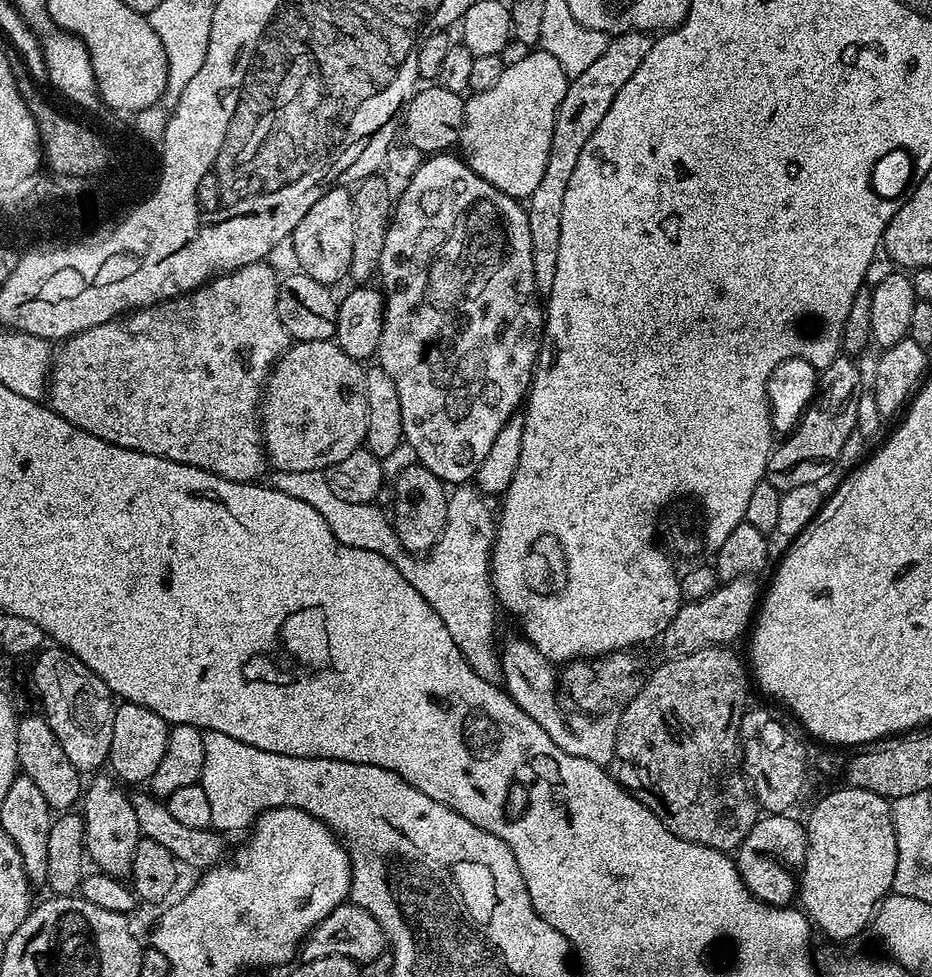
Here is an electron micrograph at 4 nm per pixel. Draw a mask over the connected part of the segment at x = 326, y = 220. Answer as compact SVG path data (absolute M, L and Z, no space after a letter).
M344 186L329 188L310 210L306 210L306 218L298 222L292 231L290 245L296 255L299 271L329 286L347 277L350 266L350 253L354 251L354 218L356 217L356 202L351 191Z

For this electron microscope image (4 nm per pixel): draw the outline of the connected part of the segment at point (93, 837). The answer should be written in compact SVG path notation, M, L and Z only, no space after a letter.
M96 774L91 777L92 785L87 785L86 791L82 796L82 817L84 820L84 846L86 856L89 861L96 863L95 867L106 875L115 878L124 878L131 873L132 859L134 858L134 850L138 846L138 842L142 839L137 815L134 814L134 808L129 800L129 793L111 775Z

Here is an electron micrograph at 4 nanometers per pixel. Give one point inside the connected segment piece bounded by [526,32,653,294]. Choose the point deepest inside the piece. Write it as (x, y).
(589, 95)

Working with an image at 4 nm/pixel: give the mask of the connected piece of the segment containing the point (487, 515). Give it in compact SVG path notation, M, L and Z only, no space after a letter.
M298 470L297 472L277 472L271 473L271 487L276 488L282 494L290 494L290 498L298 498L298 502L306 502L306 506L318 510L322 518L326 521L326 526L330 526L330 534L338 538L340 544L354 546L358 550L370 550L382 558L386 558L402 574L422 598L426 598L428 605L442 618L446 630L450 630L450 638L454 638L454 646L464 656L464 660L472 667L474 674L482 678L487 684L503 685L504 672L500 669L500 652L496 649L496 644L492 639L496 636L496 612L498 605L494 599L492 591L492 542L496 539L497 521L494 519L494 512L488 509L489 501L485 499L479 488L471 483L465 482L455 485L451 489L448 498L448 509L446 510L446 526L438 538L438 542L426 554L413 554L406 551L400 545L400 539L387 511L379 508L379 503L373 502L363 504L362 502L342 502L342 498L334 498L330 490L330 482L327 475L321 470Z

